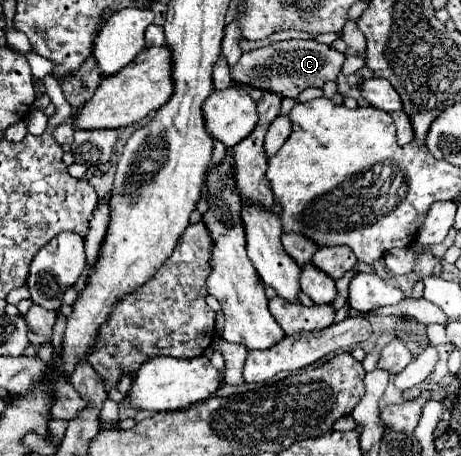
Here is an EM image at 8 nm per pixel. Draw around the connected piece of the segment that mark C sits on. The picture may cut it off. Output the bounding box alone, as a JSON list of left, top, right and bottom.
[231,39,345,99]

